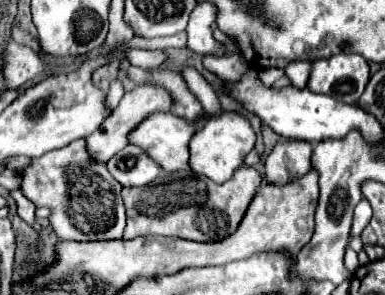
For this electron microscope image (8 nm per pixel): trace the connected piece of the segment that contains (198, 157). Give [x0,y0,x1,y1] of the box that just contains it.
[189,113,255,183]

